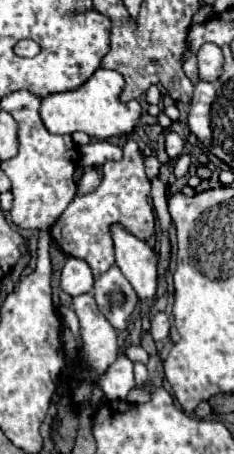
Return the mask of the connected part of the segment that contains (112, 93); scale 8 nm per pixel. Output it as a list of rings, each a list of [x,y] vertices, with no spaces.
[[[97,69],[91,79],[81,85],[81,89],[75,89],[73,93],[53,93],[49,97],[41,99],[41,119],[47,127],[49,133],[75,133],[83,131],[95,139],[111,139],[111,137],[121,137],[121,135],[133,135],[135,127],[139,125],[141,119],[141,105],[137,101],[127,101],[123,103],[119,99],[121,91],[125,87],[125,81],[121,73],[111,71],[111,69]]]

